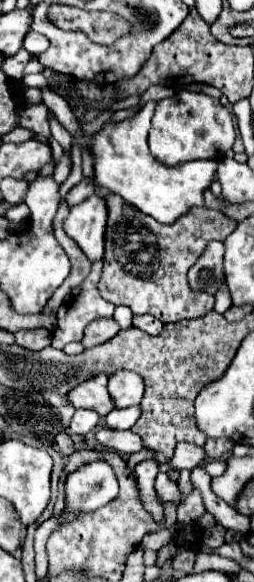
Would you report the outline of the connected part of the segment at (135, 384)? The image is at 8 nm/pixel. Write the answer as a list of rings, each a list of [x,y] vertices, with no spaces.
[[[127,369],[115,371],[109,377],[107,391],[109,391],[115,407],[119,407],[119,409],[139,405],[139,401],[143,397],[143,379],[135,371],[127,371]]]

